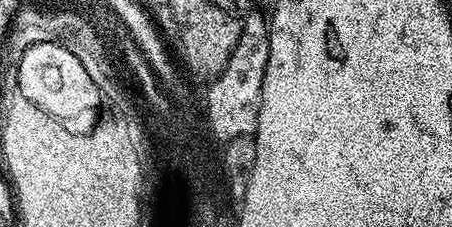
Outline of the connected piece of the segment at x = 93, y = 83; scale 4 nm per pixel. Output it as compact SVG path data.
M39 42L22 55L18 65L18 85L21 95L32 100L46 115L51 115L62 127L73 129L79 135L92 133L103 111L102 92L95 77L87 75L82 63L55 42Z

